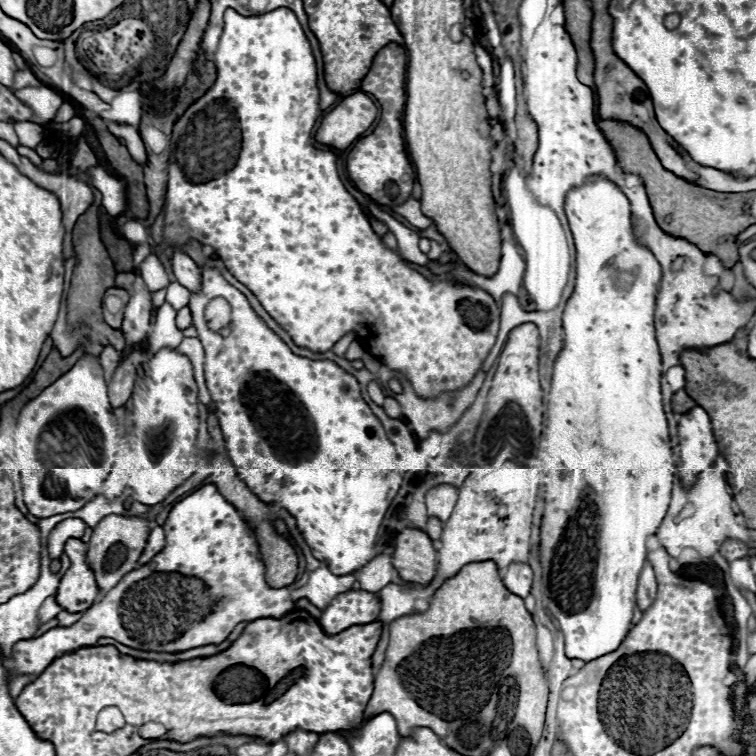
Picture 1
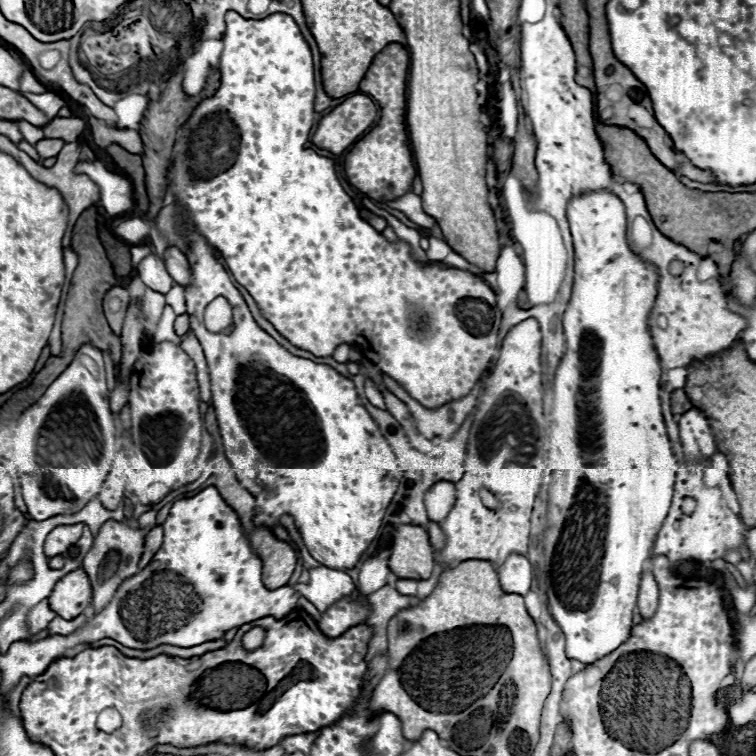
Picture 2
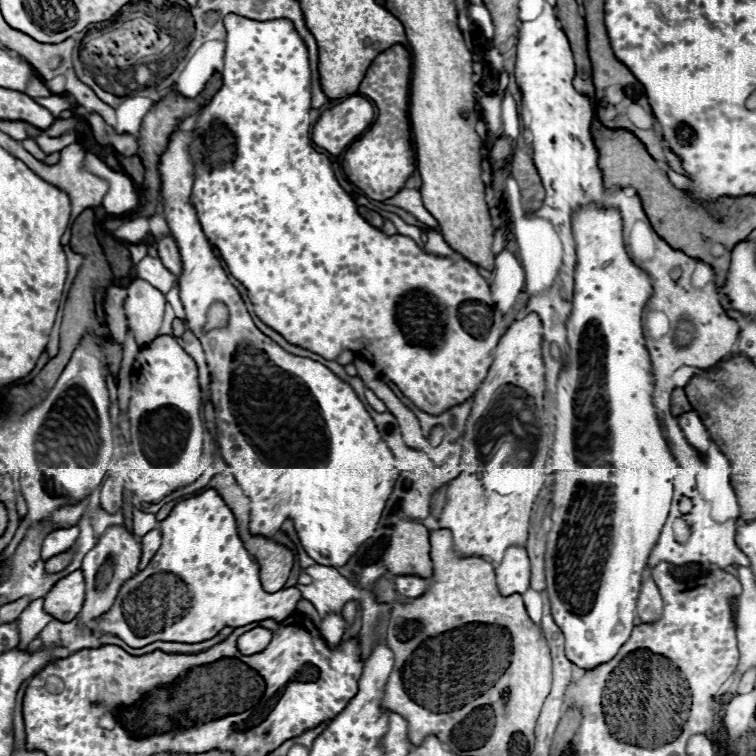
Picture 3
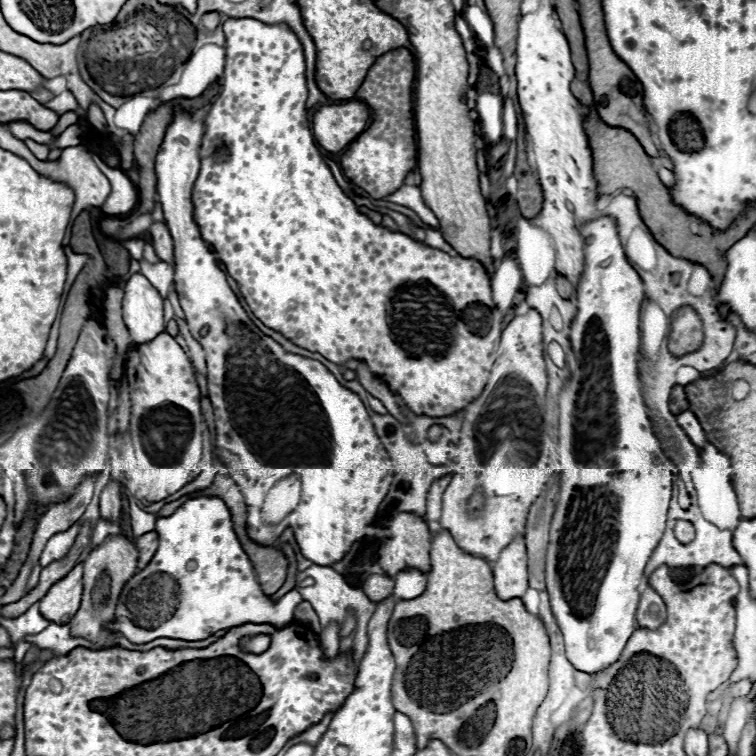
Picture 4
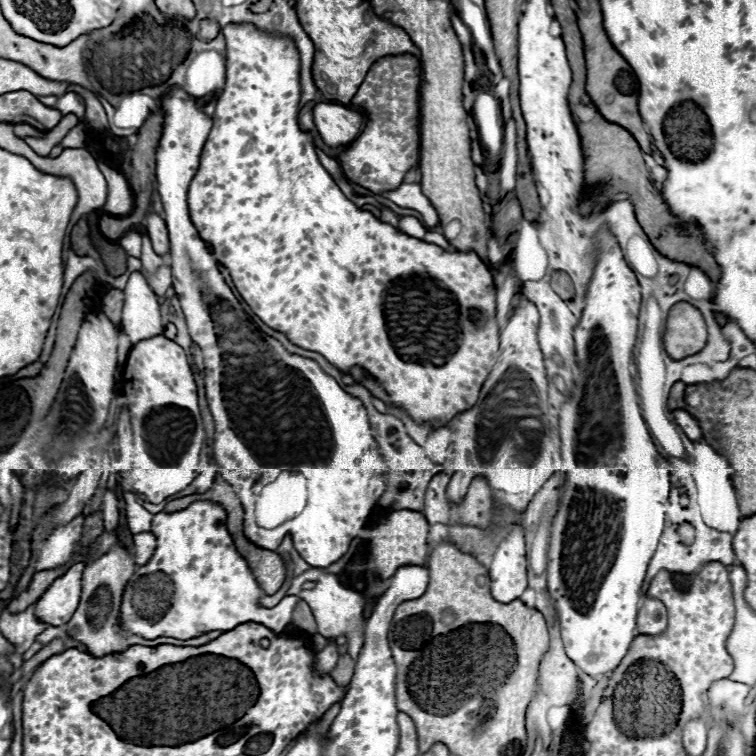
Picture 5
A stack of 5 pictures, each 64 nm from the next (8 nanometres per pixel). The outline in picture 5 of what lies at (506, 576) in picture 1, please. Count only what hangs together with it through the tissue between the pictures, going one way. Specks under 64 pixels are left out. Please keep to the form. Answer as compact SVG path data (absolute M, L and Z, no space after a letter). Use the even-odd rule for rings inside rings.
M516 526L498 546L490 564L492 596L498 602L512 602L526 590L526 550L522 528Z

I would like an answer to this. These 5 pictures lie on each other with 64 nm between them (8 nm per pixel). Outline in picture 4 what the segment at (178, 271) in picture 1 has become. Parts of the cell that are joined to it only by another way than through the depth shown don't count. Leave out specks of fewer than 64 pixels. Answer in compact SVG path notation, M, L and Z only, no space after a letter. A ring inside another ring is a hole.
M152 224L150 234L152 234L152 244L154 244L158 258L174 266L174 244L172 244L172 236L168 228L164 224Z

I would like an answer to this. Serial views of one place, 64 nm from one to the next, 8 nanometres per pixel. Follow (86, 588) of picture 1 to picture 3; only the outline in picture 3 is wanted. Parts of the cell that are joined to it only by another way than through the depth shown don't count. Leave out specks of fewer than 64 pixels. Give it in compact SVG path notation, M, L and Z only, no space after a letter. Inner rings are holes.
M76 570L66 578L60 578L52 586L48 596L44 598L44 610L48 610L48 614L52 614L60 622L70 622L80 614L84 598L86 598L84 576L82 570Z

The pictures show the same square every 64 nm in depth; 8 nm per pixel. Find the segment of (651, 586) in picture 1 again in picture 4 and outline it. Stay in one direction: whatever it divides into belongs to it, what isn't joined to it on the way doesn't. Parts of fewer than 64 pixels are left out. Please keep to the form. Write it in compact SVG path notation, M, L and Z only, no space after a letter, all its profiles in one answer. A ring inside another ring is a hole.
M646 586L646 590L640 596L640 604L638 604L638 624L640 628L658 628L664 624L666 618L666 606L662 602L662 598L656 594L654 588Z

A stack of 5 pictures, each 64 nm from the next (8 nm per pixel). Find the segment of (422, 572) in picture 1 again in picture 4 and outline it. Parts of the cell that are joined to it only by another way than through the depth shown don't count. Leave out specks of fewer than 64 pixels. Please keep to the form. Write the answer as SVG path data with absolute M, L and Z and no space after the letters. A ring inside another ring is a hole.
M396 514L386 526L388 536L380 542L378 564L388 576L396 576L402 570L416 568L420 572L430 570L430 530L420 516Z

